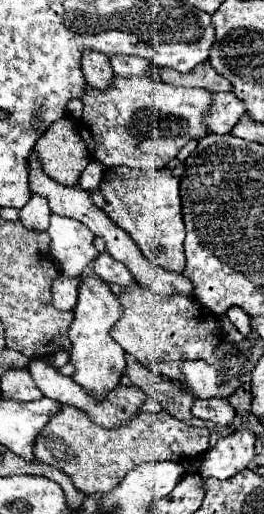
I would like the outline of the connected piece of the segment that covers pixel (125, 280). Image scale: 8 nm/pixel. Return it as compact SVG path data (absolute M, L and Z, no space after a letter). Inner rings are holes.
M99 253L99 257L93 261L93 271L99 279L107 283L119 283L119 285L133 283L133 275L129 273L129 269L119 261L111 259L109 253Z

